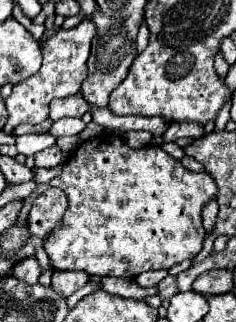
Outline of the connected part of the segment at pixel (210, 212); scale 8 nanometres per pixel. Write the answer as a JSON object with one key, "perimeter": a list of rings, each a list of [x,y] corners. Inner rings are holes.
{"perimeter":[[[211,201],[211,203],[207,203],[207,205],[203,207],[203,213],[201,213],[201,215],[203,215],[203,227],[205,227],[207,233],[213,231],[213,225],[215,225],[217,213],[219,213],[219,205],[217,205],[215,201]]]}

